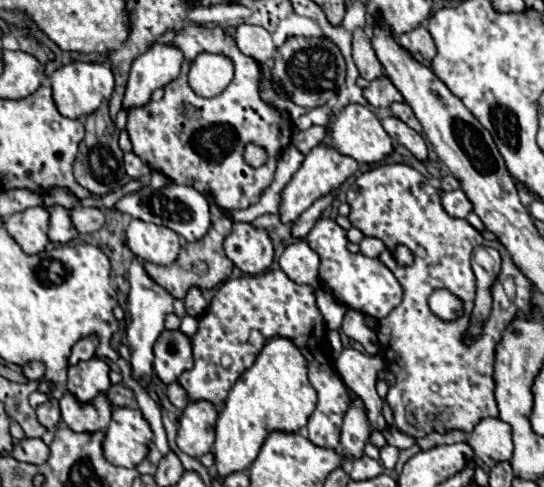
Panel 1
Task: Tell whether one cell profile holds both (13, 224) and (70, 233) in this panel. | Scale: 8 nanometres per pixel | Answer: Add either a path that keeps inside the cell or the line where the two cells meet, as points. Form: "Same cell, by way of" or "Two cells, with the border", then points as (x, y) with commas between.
Two cells, with the border (46, 207), (46, 210), (49, 214), (47, 235), (50, 244)

